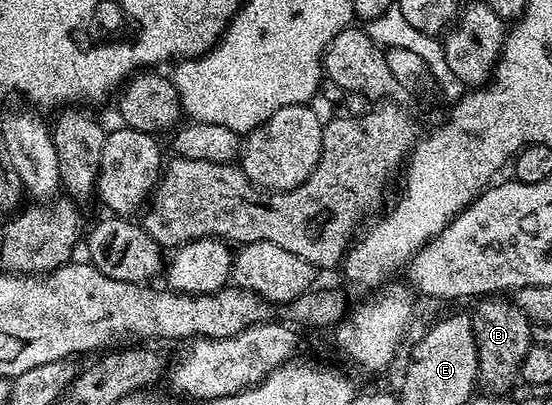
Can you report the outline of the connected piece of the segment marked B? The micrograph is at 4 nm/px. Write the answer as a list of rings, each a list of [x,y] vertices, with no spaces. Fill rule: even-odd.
[[[487,295],[477,302],[470,313],[470,325],[474,329],[478,352],[478,376],[490,385],[502,385],[519,376],[522,360],[532,344],[532,323],[516,307],[513,300],[502,295]]]

